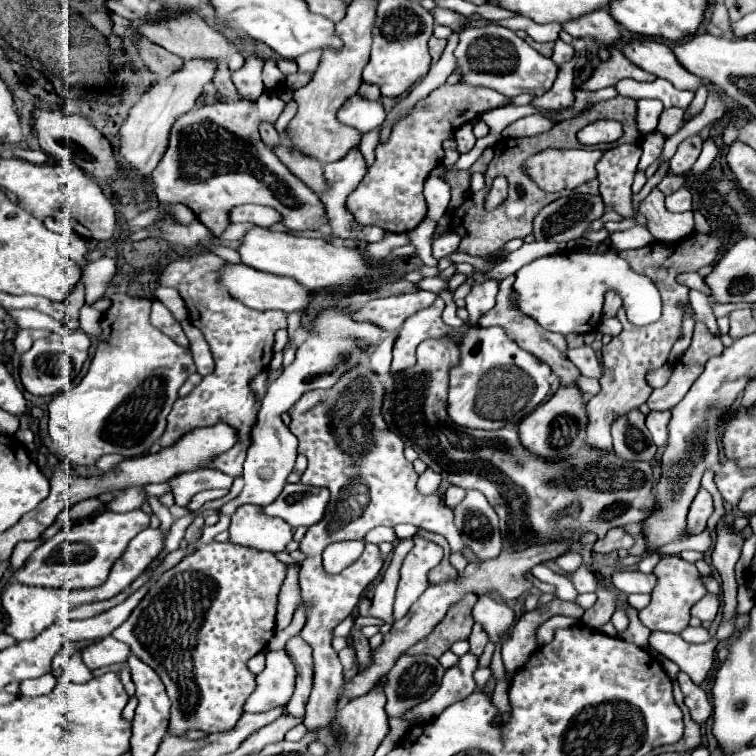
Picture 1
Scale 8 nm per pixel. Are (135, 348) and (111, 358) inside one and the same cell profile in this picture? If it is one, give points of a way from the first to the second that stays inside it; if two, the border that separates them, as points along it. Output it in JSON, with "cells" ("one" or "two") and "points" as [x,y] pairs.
{"cells":"one","points":[[124,358]]}

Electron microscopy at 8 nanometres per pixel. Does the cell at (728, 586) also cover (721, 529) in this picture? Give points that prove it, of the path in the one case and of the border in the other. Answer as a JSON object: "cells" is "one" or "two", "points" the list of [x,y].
{"cells":"one","points":[[731,558]]}

